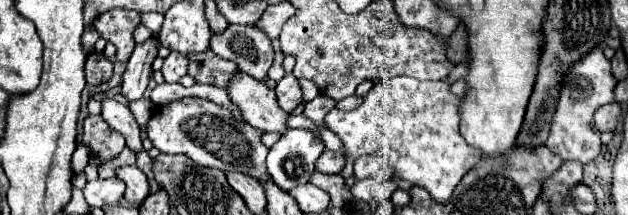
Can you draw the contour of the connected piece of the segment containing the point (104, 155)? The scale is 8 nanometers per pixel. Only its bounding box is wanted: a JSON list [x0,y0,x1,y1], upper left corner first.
[83,115,125,165]

